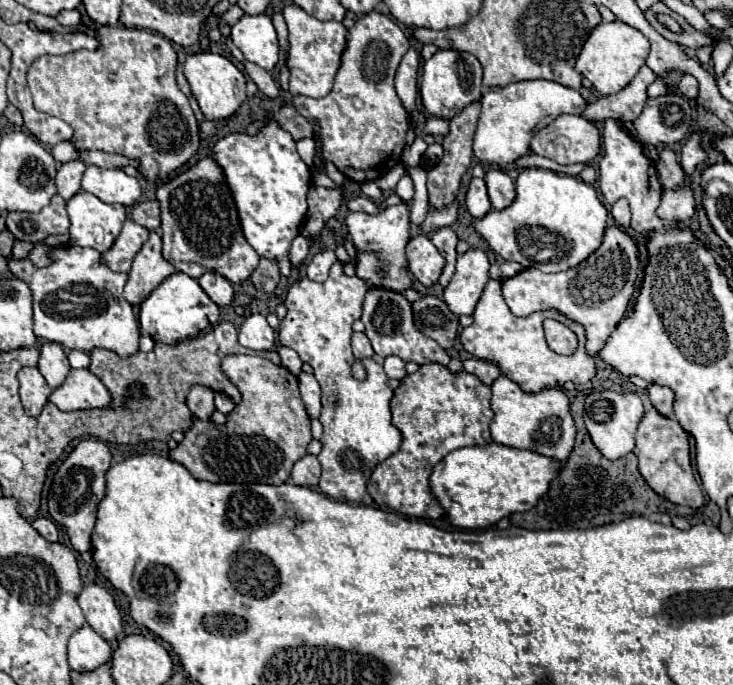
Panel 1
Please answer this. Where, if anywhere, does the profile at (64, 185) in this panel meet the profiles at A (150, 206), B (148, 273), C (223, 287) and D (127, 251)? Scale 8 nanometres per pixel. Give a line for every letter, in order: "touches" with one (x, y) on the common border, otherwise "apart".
A: apart
B: apart
C: apart
D: apart

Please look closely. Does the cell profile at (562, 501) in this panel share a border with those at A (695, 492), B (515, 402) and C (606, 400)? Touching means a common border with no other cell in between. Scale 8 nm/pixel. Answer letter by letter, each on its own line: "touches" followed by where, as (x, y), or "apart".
A: touches (655, 491)
B: touches (575, 434)
C: touches (593, 441)

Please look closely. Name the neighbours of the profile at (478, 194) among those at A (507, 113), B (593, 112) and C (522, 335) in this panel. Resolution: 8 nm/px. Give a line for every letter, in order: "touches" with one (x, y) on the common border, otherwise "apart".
A: apart
B: apart
C: apart

